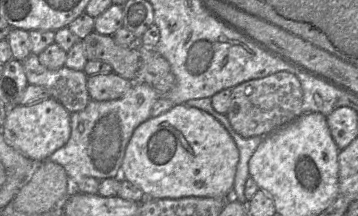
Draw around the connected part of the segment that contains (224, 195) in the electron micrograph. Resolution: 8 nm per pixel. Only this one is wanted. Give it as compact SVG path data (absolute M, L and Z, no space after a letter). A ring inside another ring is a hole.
M176 104L166 113L149 118L135 129L125 151L120 178L139 187L145 194L145 199L230 199L238 162L238 148L218 120L201 109Z

